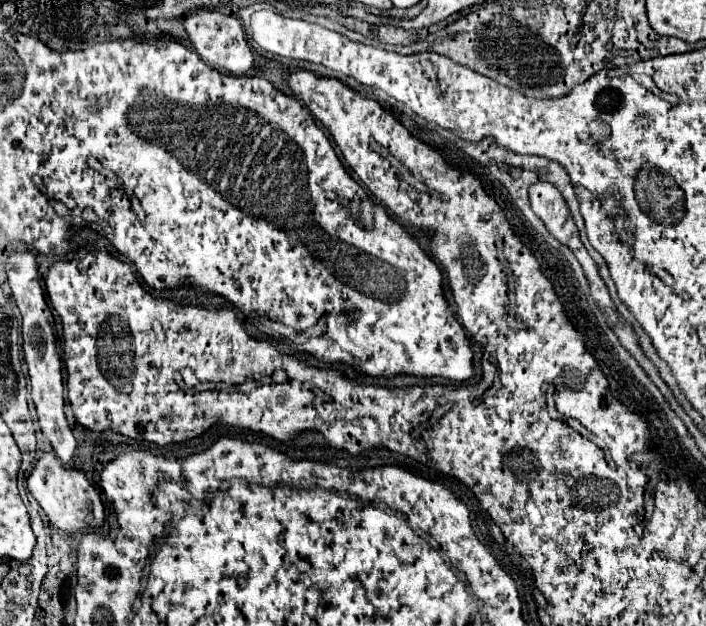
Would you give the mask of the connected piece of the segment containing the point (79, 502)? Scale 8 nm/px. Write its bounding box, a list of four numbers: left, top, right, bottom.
[27,452,105,530]

